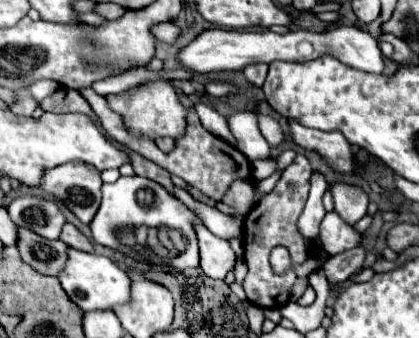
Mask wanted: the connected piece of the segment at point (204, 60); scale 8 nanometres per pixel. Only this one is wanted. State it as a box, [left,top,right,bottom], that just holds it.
[179,27,385,75]

